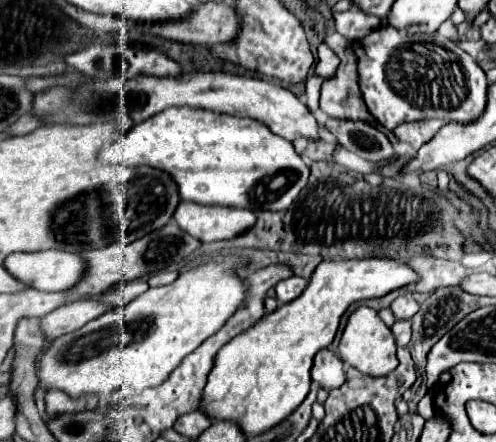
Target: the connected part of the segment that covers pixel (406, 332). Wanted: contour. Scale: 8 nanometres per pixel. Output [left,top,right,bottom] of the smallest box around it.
[392,321,410,347]

